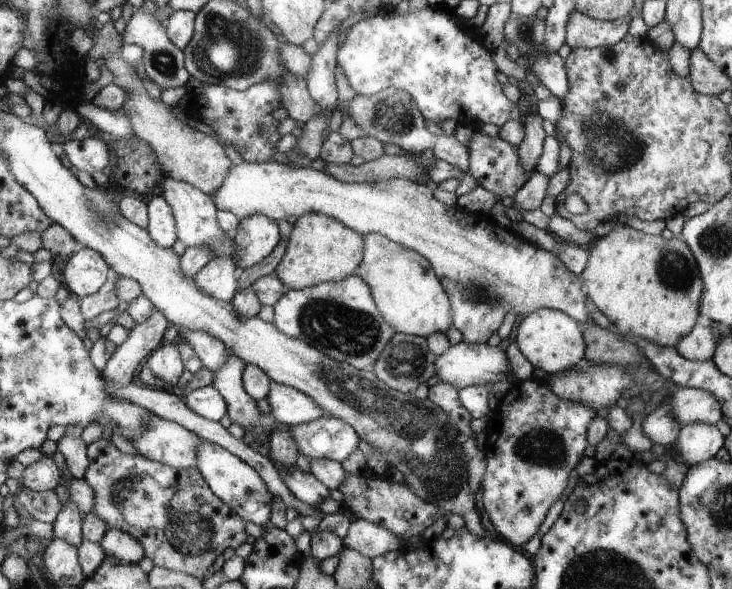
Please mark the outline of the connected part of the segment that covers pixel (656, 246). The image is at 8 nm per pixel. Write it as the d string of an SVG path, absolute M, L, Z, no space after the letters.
M621 225L608 236L595 237L589 246L589 258L586 269L581 274L584 292L593 302L593 306L616 325L616 331L635 340L648 340L662 347L674 347L692 332L698 319L698 304L704 296L704 283L697 262L692 256L688 244L680 238L666 240L651 236Z

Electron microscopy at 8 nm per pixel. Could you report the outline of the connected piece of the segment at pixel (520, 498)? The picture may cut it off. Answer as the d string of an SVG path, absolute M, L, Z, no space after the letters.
M534 379L517 381L502 400L496 402L494 413L485 428L487 438L482 452L488 466L481 480L481 488L484 512L500 534L500 539L512 547L522 546L538 532L548 508L564 492L570 472L580 462L589 444L590 424L597 417L597 411L577 401L559 398L546 382Z

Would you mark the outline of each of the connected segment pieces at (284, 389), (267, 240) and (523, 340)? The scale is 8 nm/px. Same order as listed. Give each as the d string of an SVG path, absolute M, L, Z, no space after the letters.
M271 381L267 398L271 416L284 425L300 425L330 415L316 400L281 383Z
M266 216L247 217L239 222L237 234L232 238L239 248L236 266L240 271L264 260L280 242L278 222Z
M541 309L527 315L516 330L515 344L536 374L554 375L576 367L584 359L585 338L577 320L553 309Z

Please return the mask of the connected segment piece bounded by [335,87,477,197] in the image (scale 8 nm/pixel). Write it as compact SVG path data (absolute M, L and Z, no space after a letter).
M386 87L380 93L374 95L357 94L348 104L337 101L335 109L341 113L346 112L354 120L360 131L369 135L369 137L376 138L383 144L393 144L402 149L403 153L415 153L416 155L430 150L434 153L436 159L448 162L450 165L461 169L465 176L454 192L456 197L466 195L477 188L474 178L470 176L468 171L469 149L467 146L460 144L454 135L436 136L436 134L427 130L419 106L412 101L410 94L405 91Z

